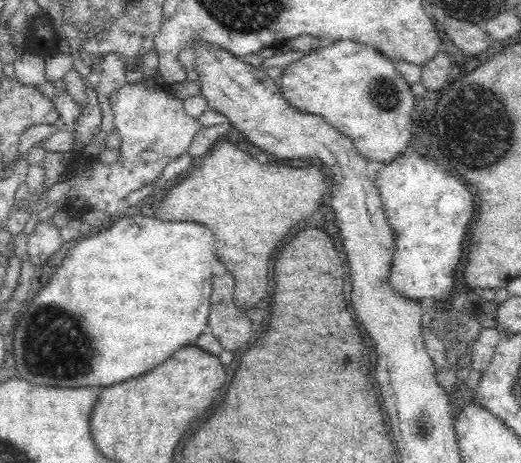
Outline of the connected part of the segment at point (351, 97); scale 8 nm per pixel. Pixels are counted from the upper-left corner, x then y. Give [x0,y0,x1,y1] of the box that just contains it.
[278,41,415,163]

